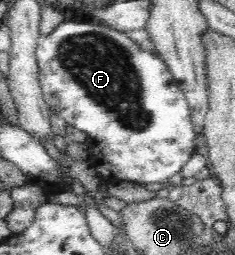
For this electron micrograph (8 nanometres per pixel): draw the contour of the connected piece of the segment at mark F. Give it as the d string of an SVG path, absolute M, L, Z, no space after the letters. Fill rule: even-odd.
M73 18L60 22L50 34L38 37L35 57L44 100L55 112L60 112L68 126L82 130L96 146L92 165L103 180L140 185L166 183L181 173L184 164L196 153L198 135L182 89L161 57L143 50L128 32L102 22L76 22Z

